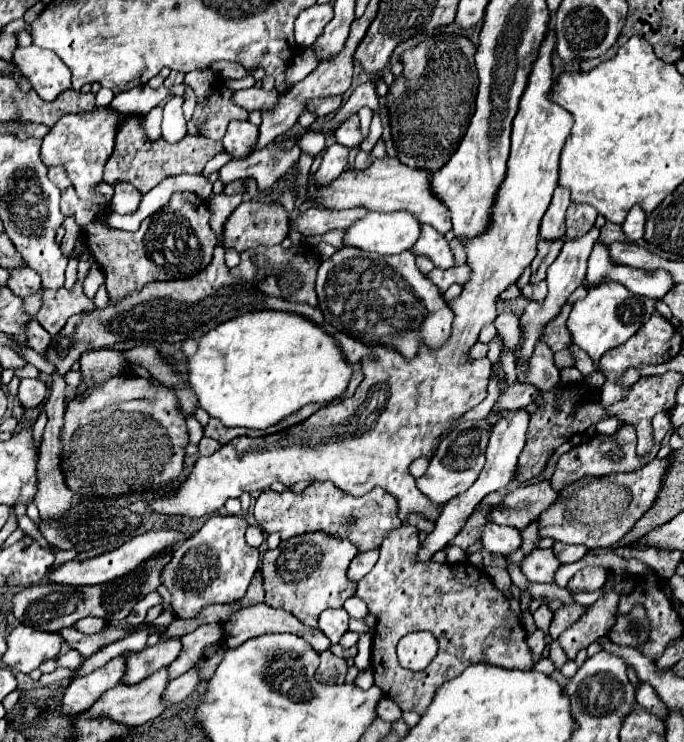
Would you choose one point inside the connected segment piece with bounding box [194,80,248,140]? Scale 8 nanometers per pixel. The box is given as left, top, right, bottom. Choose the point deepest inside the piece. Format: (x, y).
(212, 119)

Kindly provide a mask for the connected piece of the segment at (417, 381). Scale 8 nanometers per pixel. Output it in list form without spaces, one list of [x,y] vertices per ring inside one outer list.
[[[548,28],[514,118],[508,172],[500,184],[500,194],[496,194],[492,230],[480,238],[472,238],[472,242],[464,240],[472,278],[464,284],[460,298],[450,302],[456,322],[452,338],[444,348],[420,350],[412,362],[400,358],[396,350],[372,348],[376,362],[364,358],[364,380],[352,398],[322,408],[304,422],[282,432],[260,438],[238,436],[214,454],[200,456],[192,474],[176,494],[152,500],[156,512],[190,518],[212,516],[228,498],[240,498],[242,492],[270,488],[274,482],[292,486],[300,480],[330,480],[350,496],[364,496],[368,490],[380,486],[398,500],[398,518],[402,522],[408,514],[422,514],[426,520],[436,522],[444,504],[430,502],[416,488],[416,478],[410,474],[408,466],[416,458],[432,458],[438,450],[442,432],[486,398],[492,364],[488,358],[468,358],[470,350],[478,342],[480,330],[498,316],[498,294],[508,284],[514,284],[536,256],[540,220],[550,204],[554,188],[558,186],[558,158],[574,126],[572,114],[550,98],[554,88],[554,46],[556,34]]]

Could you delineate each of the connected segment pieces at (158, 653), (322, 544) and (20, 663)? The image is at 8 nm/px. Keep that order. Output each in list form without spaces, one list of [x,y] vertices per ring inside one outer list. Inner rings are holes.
[[[180,638],[160,640],[156,646],[146,646],[142,652],[128,652],[126,654],[126,676],[122,678],[124,684],[136,684],[142,678],[150,676],[152,672],[172,664],[180,654]]]
[[[320,532],[302,534],[280,542],[276,550],[268,550],[262,558],[266,592],[264,602],[268,606],[292,612],[306,626],[316,626],[322,610],[340,608],[344,600],[354,594],[356,584],[346,578],[346,568],[356,554],[356,546],[350,546],[348,540],[328,538]]]
[[[18,624],[6,638],[8,650],[2,656],[4,664],[16,668],[24,674],[36,670],[44,660],[56,658],[62,646],[60,632],[40,632],[30,626]]]

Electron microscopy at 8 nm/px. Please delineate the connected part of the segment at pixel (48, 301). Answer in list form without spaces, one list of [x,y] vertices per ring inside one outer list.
[[[80,260],[78,280],[72,290],[58,288],[58,290],[44,292],[44,306],[40,308],[40,314],[36,316],[36,320],[42,324],[42,328],[48,334],[52,334],[52,336],[58,334],[62,330],[62,326],[66,324],[66,320],[74,314],[96,310],[96,304],[90,298],[86,298],[86,294],[82,292],[82,282],[88,274],[88,268],[90,268],[90,264]]]

